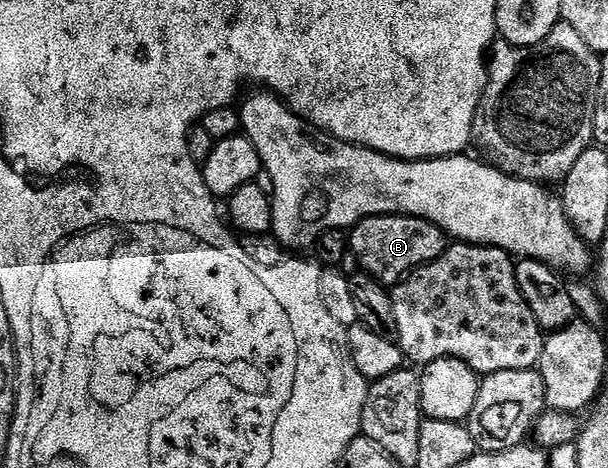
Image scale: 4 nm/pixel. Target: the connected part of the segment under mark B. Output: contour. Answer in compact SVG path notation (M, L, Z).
M369 216L349 229L348 235L350 252L358 259L361 271L387 286L402 283L417 268L440 258L448 247L448 237L442 229L415 216Z

